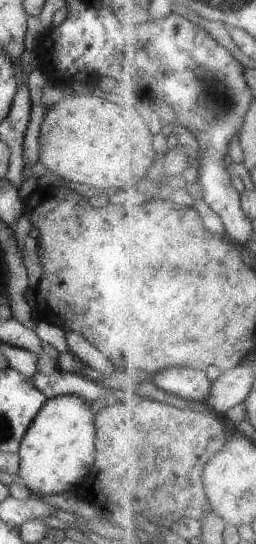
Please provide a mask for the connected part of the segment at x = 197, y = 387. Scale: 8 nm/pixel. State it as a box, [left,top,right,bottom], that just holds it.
[152,366,214,401]

